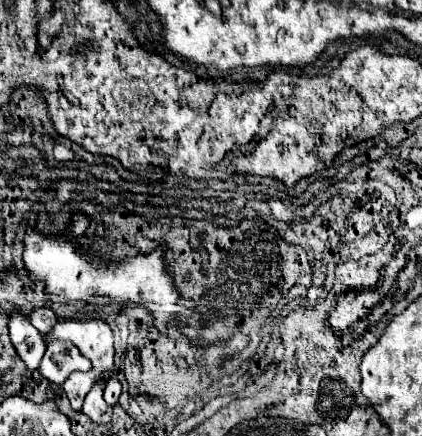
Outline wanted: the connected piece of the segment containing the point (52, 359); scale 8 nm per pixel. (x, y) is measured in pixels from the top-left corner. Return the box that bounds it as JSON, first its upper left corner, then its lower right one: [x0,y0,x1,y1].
[39,340,91,382]

